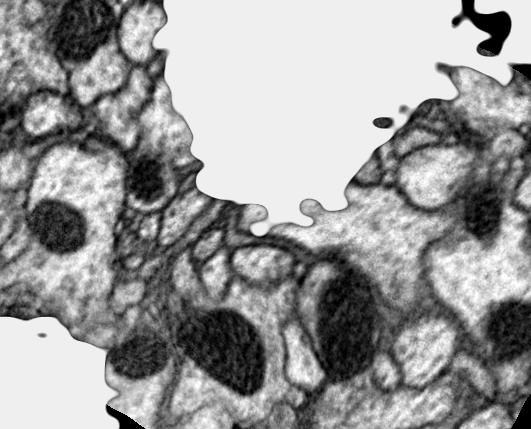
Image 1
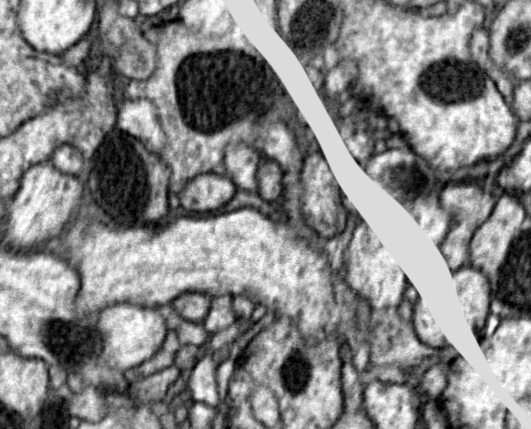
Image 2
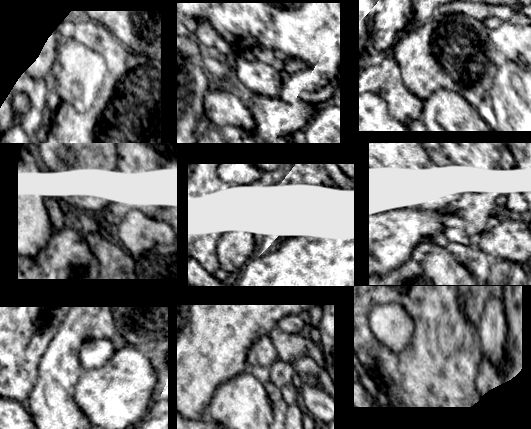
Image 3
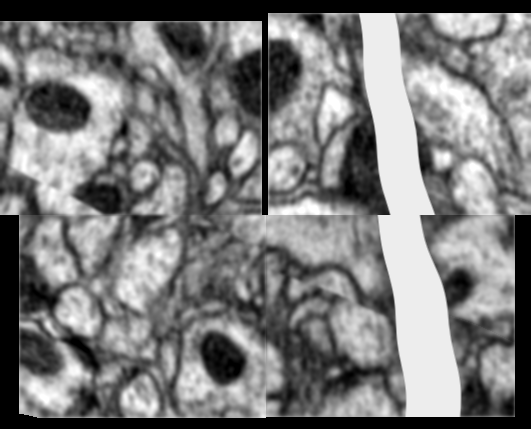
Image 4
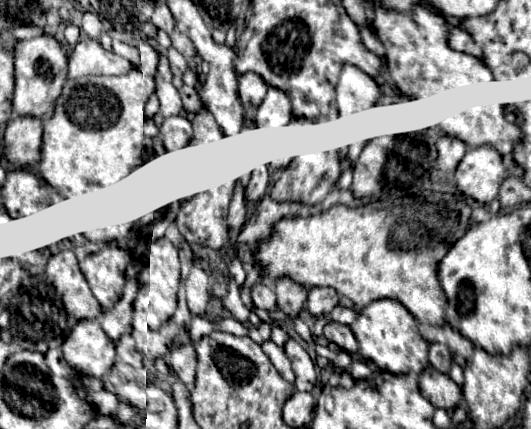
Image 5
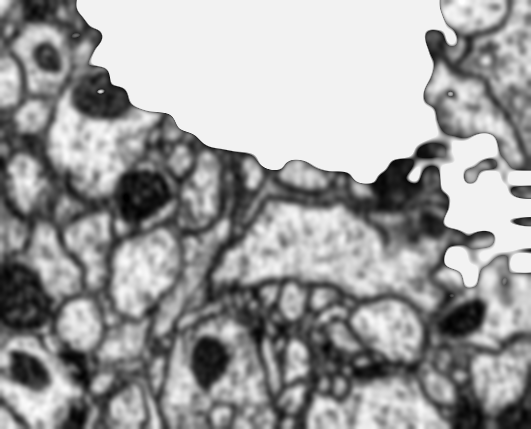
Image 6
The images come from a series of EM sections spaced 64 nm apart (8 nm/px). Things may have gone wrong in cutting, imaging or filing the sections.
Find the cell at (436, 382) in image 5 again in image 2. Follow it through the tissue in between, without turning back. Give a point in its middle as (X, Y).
(87, 405)

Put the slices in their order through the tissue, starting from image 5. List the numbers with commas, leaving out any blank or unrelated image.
5, 4, 6, 1, 2, 3

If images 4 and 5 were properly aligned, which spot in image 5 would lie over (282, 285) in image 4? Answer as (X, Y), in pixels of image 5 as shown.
(304, 303)

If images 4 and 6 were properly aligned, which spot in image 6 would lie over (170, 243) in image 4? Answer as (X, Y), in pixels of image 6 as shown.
(167, 247)

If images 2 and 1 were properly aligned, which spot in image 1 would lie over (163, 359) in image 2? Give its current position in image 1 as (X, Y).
(418, 136)

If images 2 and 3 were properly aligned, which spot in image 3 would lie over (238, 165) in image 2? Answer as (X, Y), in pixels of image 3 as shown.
(231, 171)

